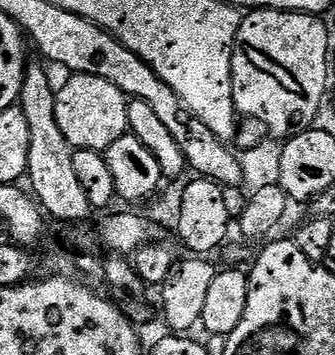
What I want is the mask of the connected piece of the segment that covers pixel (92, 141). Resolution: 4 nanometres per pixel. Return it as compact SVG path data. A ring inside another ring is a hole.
M74 74L69 79L56 92L56 122L60 122L60 131L75 150L83 148L105 153L106 148L116 142L116 138L130 132L128 97L112 86L112 82L104 82L104 78Z

